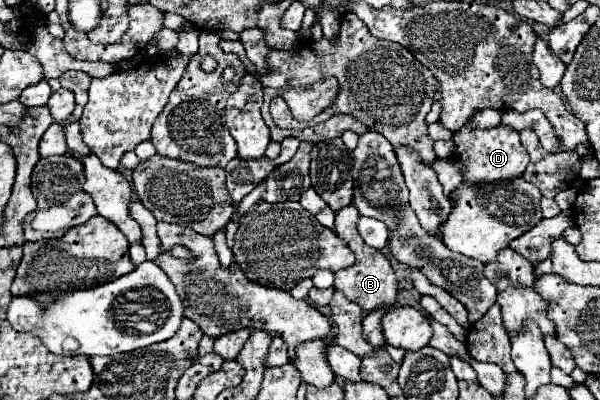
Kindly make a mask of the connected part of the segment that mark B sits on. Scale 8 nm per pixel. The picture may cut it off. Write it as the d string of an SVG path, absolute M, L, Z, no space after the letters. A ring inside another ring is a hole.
M348 206L344 210L340 210L336 214L336 224L334 224L334 232L336 236L340 236L346 246L354 252L356 262L350 268L344 268L340 272L336 272L336 282L334 288L344 292L344 296L348 296L352 302L356 302L362 308L362 316L370 314L372 310L378 308L390 308L396 304L396 292L398 292L398 282L394 276L394 270L390 266L390 262L386 260L386 256L380 250L372 250L358 234L356 230L356 222L358 222L360 214L356 210L356 206Z

